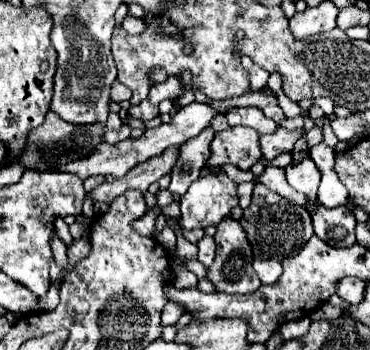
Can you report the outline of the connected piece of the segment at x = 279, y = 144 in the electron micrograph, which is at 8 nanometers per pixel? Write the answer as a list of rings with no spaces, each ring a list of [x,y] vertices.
[[[278,128],[274,134],[260,136],[260,148],[262,148],[264,160],[274,160],[276,156],[290,152],[298,138],[302,138],[300,130],[290,132],[290,130],[284,130],[284,128]]]

